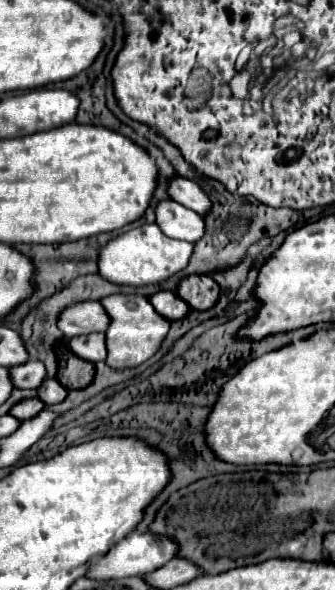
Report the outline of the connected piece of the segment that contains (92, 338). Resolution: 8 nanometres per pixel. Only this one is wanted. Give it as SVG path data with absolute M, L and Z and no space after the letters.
M90 333L82 337L72 337L68 339L68 347L82 359L96 363L106 359L106 343L104 343L104 333Z

